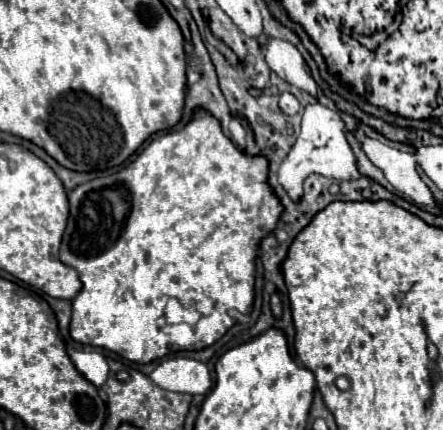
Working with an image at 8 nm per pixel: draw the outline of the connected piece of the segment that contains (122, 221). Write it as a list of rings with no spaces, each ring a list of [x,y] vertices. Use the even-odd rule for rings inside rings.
[[[197,109],[195,117],[191,123],[187,123],[181,131],[171,131],[171,133],[163,133],[157,135],[149,145],[145,145],[141,149],[141,153],[135,157],[135,161],[131,161],[127,167],[123,167],[121,171],[109,175],[109,177],[99,177],[93,181],[87,181],[79,187],[75,187],[69,193],[69,205],[71,205],[71,217],[63,235],[63,243],[61,243],[61,261],[69,267],[73,267],[83,283],[81,293],[73,299],[73,317],[71,317],[71,337],[73,341],[81,343],[81,345],[93,345],[93,347],[101,347],[107,351],[117,353],[119,357],[127,359],[127,361],[135,361],[135,363],[151,363],[157,361],[169,353],[177,353],[177,351],[199,351],[211,346],[217,339],[221,339],[227,329],[237,321],[237,315],[245,315],[249,313],[251,305],[253,305],[253,285],[255,285],[255,257],[257,257],[257,245],[261,243],[261,239],[265,235],[269,235],[277,221],[279,215],[283,211],[279,199],[275,197],[273,189],[267,185],[267,161],[263,157],[251,157],[243,151],[239,151],[229,137],[223,135],[219,121],[203,111]],[[169,297],[179,297],[181,303],[197,303],[197,310],[201,312],[201,319],[193,327],[189,325],[167,325],[165,317],[163,317],[163,309]]]

